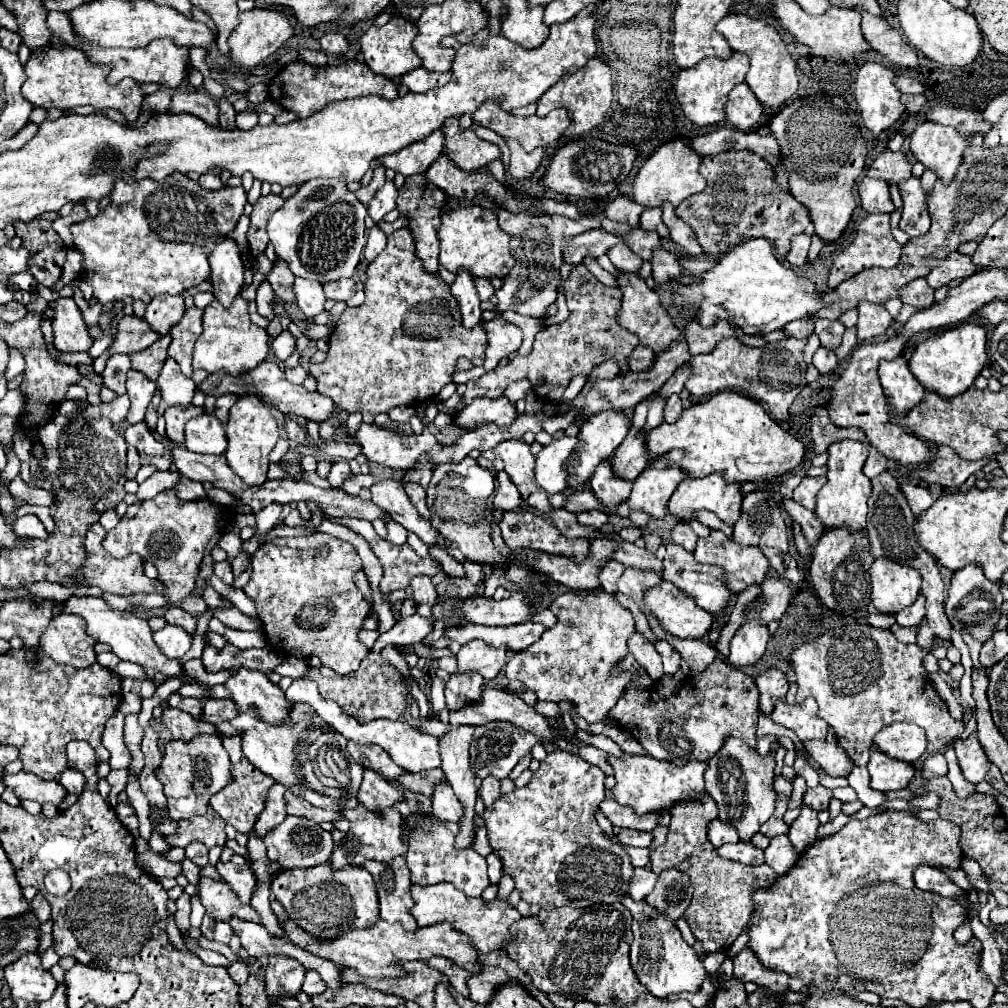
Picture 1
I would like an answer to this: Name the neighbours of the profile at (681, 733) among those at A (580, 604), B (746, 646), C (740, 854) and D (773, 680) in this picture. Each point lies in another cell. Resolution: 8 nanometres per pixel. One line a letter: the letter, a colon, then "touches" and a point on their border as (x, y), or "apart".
A: touches (618, 699)
B: touches (731, 665)
C: apart
D: touches (758, 694)

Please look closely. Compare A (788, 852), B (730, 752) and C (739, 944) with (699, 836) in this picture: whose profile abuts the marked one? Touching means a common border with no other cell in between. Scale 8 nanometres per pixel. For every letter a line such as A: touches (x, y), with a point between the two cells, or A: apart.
A: touches (771, 869)
B: touches (715, 803)
C: touches (737, 937)

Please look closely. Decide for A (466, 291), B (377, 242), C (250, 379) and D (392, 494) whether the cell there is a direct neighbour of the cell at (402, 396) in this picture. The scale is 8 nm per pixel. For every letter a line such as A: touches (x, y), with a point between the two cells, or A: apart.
A: touches (459, 311)
B: touches (381, 250)
C: touches (328, 396)
D: apart

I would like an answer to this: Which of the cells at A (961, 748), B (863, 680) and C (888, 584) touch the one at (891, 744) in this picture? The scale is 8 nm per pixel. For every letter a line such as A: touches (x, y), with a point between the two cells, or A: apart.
A: apart
B: touches (905, 721)
C: apart

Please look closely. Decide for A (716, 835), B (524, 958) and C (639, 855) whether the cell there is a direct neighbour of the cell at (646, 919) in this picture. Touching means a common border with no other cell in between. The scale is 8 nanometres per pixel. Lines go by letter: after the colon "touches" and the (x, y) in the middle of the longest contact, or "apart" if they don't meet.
A: apart
B: touches (629, 946)
C: apart

